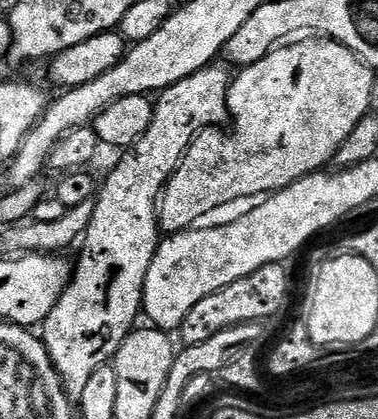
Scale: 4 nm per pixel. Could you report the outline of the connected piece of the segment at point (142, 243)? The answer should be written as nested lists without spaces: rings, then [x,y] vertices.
[[[214,63],[187,75],[187,79],[179,79],[179,83],[162,89],[153,106],[151,127],[143,131],[141,138],[130,149],[118,156],[121,158],[118,159],[117,166],[106,175],[105,182],[100,182],[93,201],[95,215],[91,215],[91,223],[80,242],[81,254],[75,260],[73,278],[69,280],[59,303],[55,303],[39,329],[47,355],[61,377],[65,394],[74,403],[80,402],[91,375],[95,375],[99,367],[110,364],[116,357],[119,347],[138,324],[137,316],[142,316],[147,271],[151,268],[151,259],[155,259],[155,251],[163,237],[159,228],[159,202],[166,183],[181,166],[193,140],[203,131],[224,126],[224,121],[226,124],[230,120],[231,73],[228,71],[230,72],[224,64]]]

